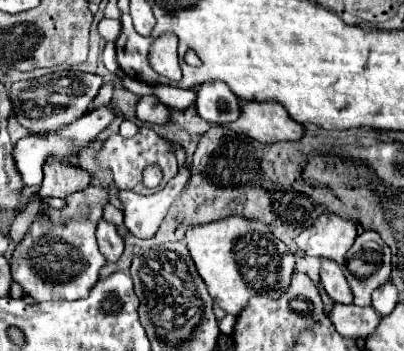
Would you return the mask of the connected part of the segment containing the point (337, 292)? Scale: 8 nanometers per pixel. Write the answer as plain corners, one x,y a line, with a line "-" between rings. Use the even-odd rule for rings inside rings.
323,260
319,274
321,274
321,286
333,302
339,302
339,304
353,302
353,294
349,294
349,284
345,282
345,276
343,276
343,268
337,262

